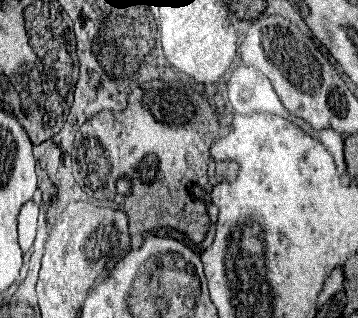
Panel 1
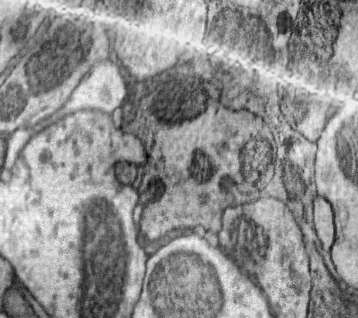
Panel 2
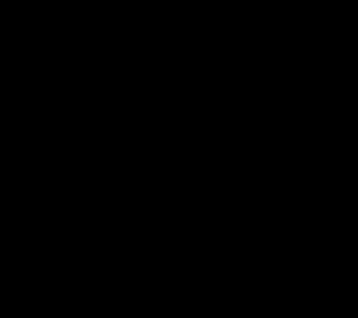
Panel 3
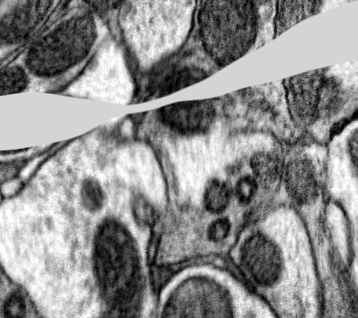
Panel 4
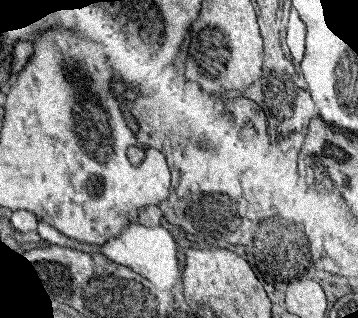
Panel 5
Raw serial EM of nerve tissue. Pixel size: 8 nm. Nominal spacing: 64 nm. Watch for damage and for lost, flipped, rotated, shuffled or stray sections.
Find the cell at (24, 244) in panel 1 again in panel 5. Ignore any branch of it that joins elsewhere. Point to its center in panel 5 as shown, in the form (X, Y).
(295, 30)

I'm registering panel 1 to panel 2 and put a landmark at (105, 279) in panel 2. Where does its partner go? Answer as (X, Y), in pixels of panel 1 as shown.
(244, 281)

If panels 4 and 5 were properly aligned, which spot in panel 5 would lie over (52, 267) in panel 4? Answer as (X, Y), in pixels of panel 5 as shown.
(32, 146)

